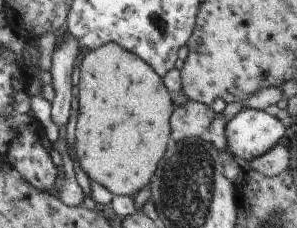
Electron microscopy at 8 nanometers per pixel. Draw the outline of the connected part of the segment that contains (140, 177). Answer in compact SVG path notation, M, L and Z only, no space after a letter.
M109 43L101 48L88 51L80 64L81 110L79 110L79 128L75 152L82 170L89 179L103 185L113 195L136 195L145 188L159 162L163 160L169 140L171 140L171 116L177 104L173 102L163 78L153 67L117 43Z

